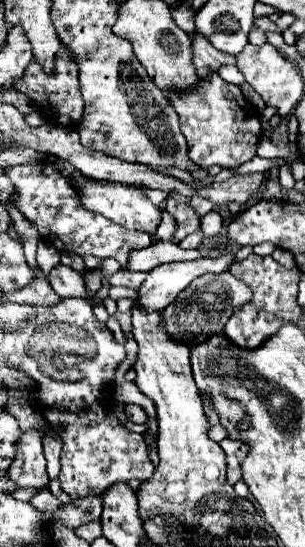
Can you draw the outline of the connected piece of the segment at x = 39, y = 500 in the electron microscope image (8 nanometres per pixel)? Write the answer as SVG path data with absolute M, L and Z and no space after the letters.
M50 490L38 492L30 502L34 508L38 508L38 512L44 514L44 520L48 520L48 512L52 512L52 508L56 508L60 504L60 500Z

